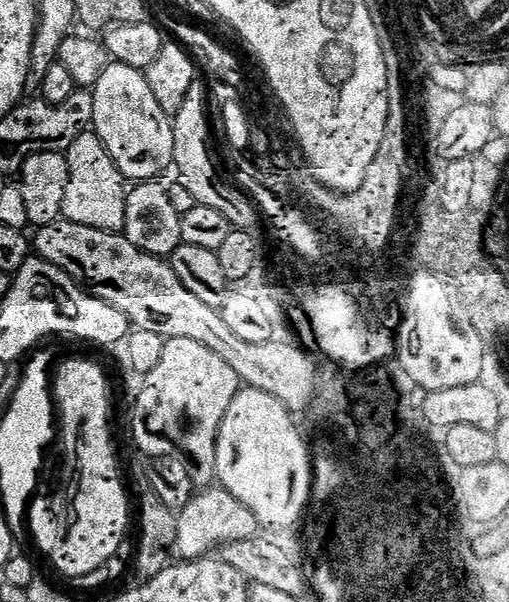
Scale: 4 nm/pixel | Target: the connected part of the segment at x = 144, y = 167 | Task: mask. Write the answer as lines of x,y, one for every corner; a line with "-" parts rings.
112,61
93,83
91,99
93,132
105,144
109,156
117,164
124,179
135,184
149,182
163,176
159,174
165,173
167,169
172,169
175,160
175,127
172,119
161,108
161,104
157,104
144,71
130,67
129,64

